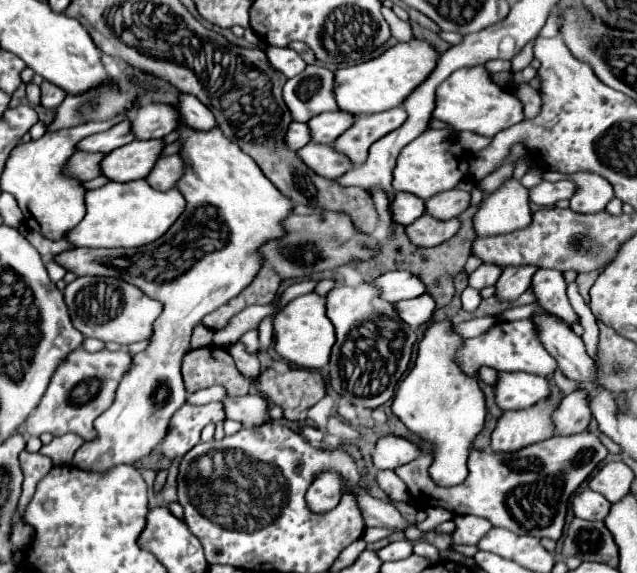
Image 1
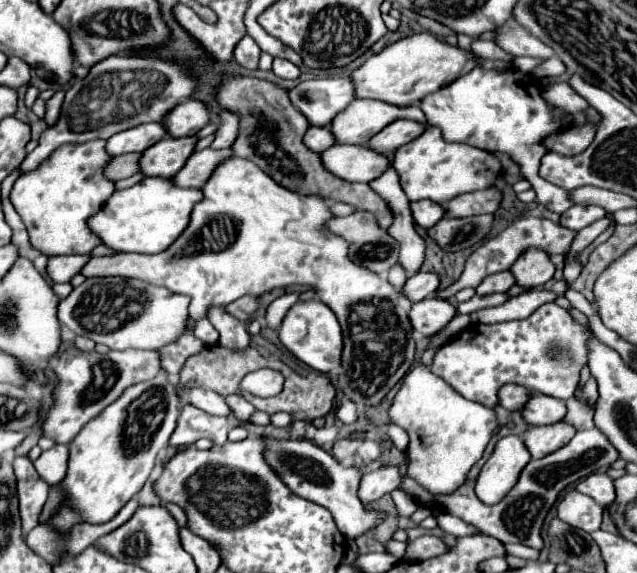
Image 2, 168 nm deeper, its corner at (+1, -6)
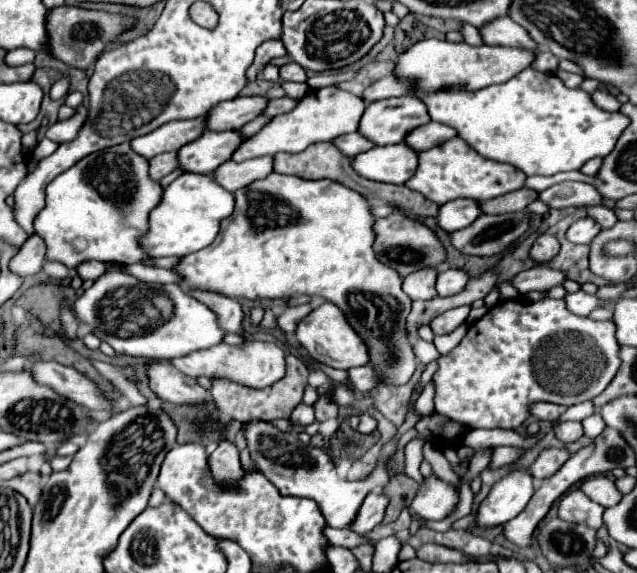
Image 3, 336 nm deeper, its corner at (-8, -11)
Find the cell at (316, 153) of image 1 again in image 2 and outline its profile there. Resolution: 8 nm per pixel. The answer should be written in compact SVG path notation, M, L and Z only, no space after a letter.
M336 144L322 152L324 166L348 182L372 182L390 166L386 154L374 152L368 146Z

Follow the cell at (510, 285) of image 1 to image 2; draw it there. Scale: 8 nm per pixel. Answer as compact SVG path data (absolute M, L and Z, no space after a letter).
M540 248L524 250L524 254L520 254L518 262L512 264L510 270L516 276L516 282L524 288L542 286L554 276L554 264L550 262L550 256Z

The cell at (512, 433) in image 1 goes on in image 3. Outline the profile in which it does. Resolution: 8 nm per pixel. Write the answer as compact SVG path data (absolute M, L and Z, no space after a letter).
M513 469L511 473L507 473L507 477L499 479L491 487L489 495L481 501L475 519L463 517L455 521L455 529L467 529L471 521L483 527L497 527L521 513L527 501L531 499L533 491L533 477L529 475L529 471Z

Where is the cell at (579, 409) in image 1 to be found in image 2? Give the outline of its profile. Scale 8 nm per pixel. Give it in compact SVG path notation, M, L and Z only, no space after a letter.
M558 422L556 426L530 426L524 432L524 444L528 446L528 452L532 456L532 460L544 458L546 454L552 454L554 450L558 450L560 446L568 444L568 440L572 440L572 436L576 434L576 430L572 426L568 426L566 422Z

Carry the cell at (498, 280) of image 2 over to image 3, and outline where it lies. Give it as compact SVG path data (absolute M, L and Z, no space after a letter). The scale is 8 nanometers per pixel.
M533 267L517 273L515 277L509 279L509 283L521 293L527 295L531 291L545 291L549 287L561 285L565 279L565 273L551 269L551 267Z

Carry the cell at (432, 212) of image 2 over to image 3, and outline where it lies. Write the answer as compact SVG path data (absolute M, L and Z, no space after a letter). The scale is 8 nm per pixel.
M455 199L445 205L441 205L441 211L437 213L437 225L447 231L459 231L467 225L471 225L481 215L479 203L473 199Z

